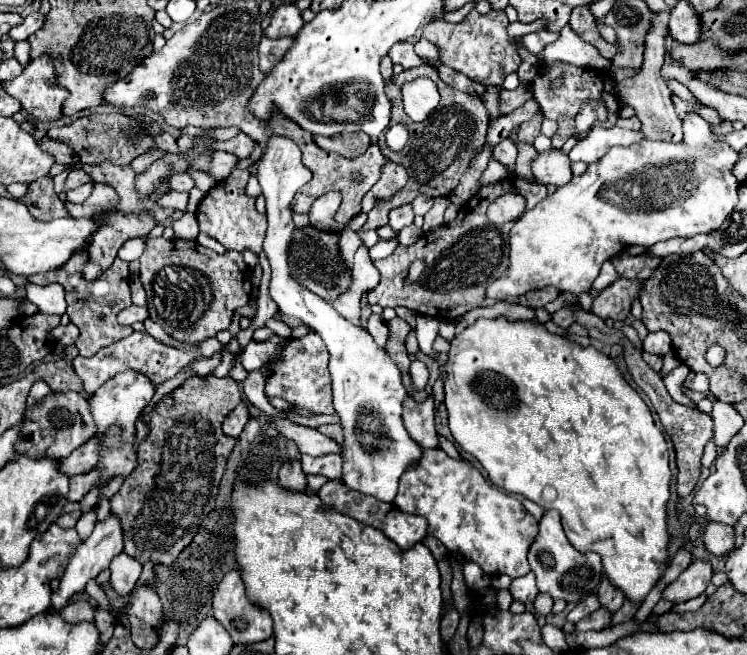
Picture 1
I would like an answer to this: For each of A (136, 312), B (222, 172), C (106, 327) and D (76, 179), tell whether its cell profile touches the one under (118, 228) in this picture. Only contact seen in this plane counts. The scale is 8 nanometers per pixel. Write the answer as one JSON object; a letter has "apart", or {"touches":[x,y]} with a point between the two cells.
{"A":"apart","B":"apart","C":{"touches":[84,266]},"D":"apart"}

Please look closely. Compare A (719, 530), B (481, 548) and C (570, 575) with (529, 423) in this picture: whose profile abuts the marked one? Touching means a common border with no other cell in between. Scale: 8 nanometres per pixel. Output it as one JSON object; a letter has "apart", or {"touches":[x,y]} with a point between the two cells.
{"A":"apart","B":{"touches":[505,491]},"C":{"touches":[572,544]}}

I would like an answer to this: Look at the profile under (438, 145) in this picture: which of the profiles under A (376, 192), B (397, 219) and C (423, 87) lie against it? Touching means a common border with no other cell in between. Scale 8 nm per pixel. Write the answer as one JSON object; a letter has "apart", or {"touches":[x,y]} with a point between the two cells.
{"A":{"touches":[398,190]},"B":{"touches":[396,208]},"C":{"touches":[403,103]}}

